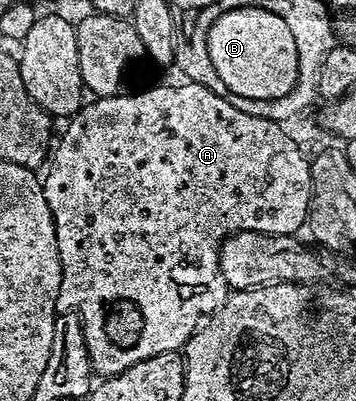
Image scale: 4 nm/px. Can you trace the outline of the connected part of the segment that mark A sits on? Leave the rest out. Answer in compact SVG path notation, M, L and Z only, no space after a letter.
M188 80L182 83L182 86L153 86L150 90L138 88L128 94L94 97L86 101L81 111L64 123L65 131L61 139L59 134L51 150L51 161L47 166L49 175L43 178L45 199L47 208L51 208L61 261L61 287L57 304L80 316L81 327L85 329L89 362L102 379L127 372L127 368L143 360L180 351L189 342L189 337L228 302L231 291L220 263L221 244L225 239L239 232L296 235L297 229L306 225L309 216L313 200L311 162L282 131L279 122L269 116L260 118L255 112L240 111L229 103L228 97L215 96L214 92L199 84Z

